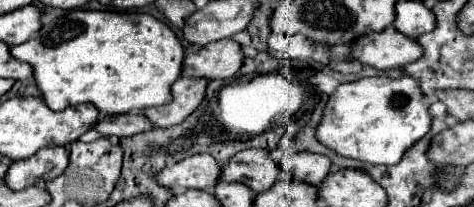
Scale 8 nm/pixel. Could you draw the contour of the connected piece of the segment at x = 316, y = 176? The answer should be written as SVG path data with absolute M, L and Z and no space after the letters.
M295 153L281 159L281 167L287 175L297 181L305 181L311 185L321 185L323 179L331 171L331 159L319 153Z

